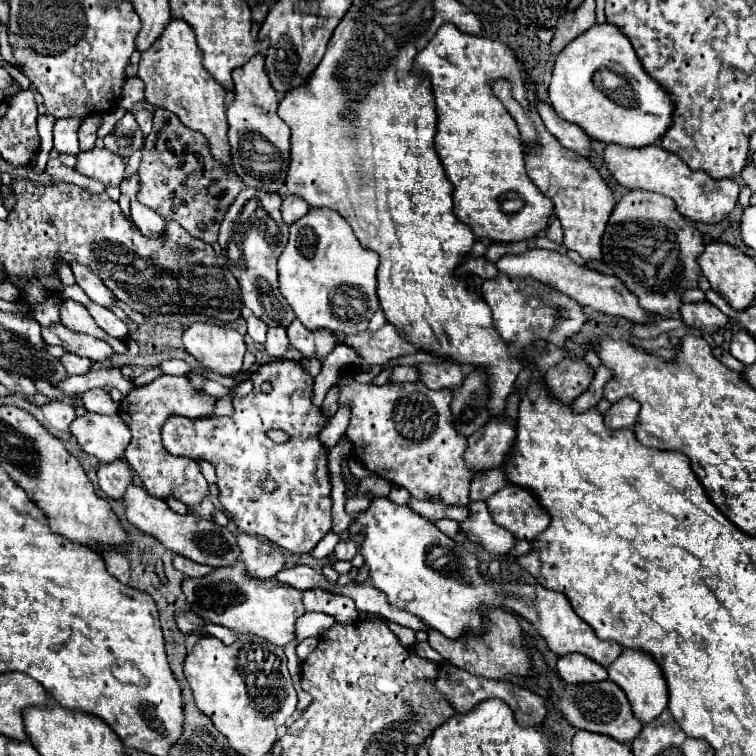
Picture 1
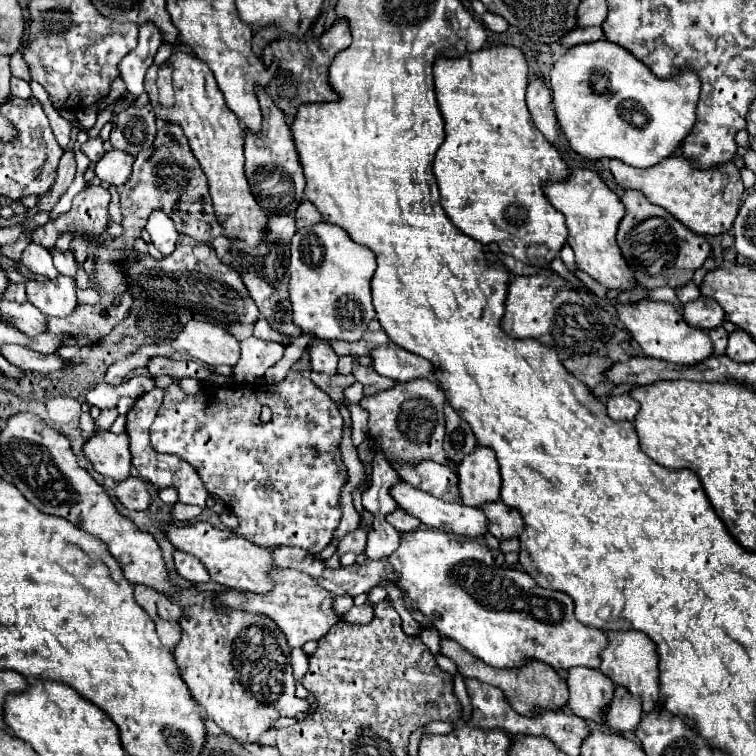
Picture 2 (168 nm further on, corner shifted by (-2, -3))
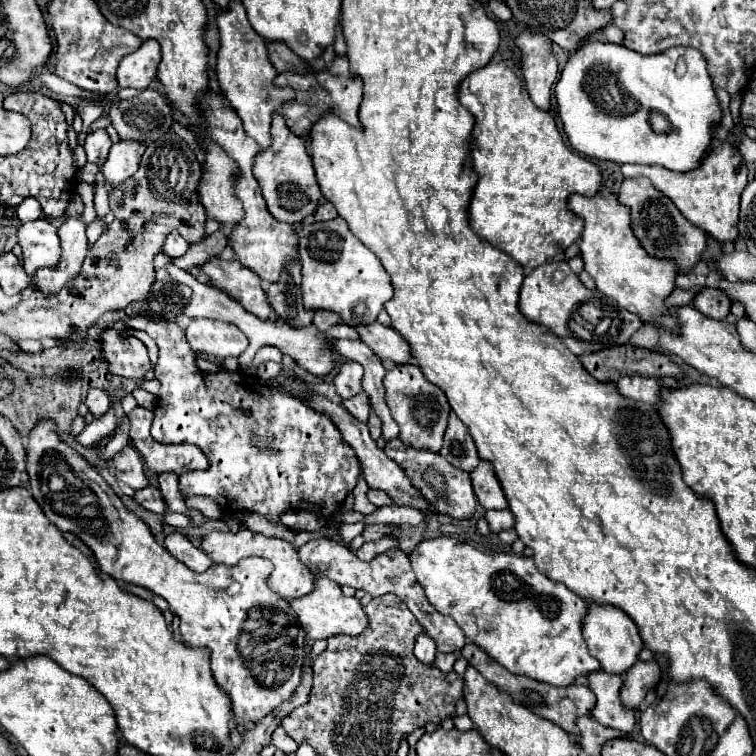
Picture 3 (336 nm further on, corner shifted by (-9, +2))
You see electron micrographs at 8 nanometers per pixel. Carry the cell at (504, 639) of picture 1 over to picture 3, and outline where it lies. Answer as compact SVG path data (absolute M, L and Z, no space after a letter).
M466 643L462 647L462 653L460 653L472 667L476 667L484 679L488 683L492 683L494 687L498 687L500 691L504 691L506 695L510 695L514 699L514 703L530 709L532 713L556 723L558 727L562 727L564 731L568 733L574 733L576 735L576 717L580 715L590 715L590 707L594 707L594 693L590 691L588 685L582 685L582 687L576 687L576 685L568 685L568 687L554 687L554 685L548 685L548 683L542 683L542 681L536 681L536 679L530 679L530 677L522 677L522 675L514 675L510 671L506 671L500 663L496 663L494 659L490 659L482 649L478 649L474 643Z

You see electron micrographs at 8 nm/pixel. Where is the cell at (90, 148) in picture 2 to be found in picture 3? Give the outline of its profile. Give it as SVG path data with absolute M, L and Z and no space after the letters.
M96 129L92 133L86 135L86 143L84 143L84 149L86 149L86 155L88 155L88 161L96 163L96 165L104 165L106 161L106 155L112 147L112 141L106 133L106 129Z

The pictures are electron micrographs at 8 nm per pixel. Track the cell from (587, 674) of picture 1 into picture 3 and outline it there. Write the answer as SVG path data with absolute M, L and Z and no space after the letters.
M592 671L586 675L586 679L588 687L596 695L596 705L592 707L590 717L596 719L600 725L630 733L636 723L636 711L630 711L620 703L622 677L606 675L604 671Z

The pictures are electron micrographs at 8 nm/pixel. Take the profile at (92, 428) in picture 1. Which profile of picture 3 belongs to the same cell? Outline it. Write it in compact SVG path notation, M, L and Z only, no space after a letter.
M126 445L120 453L114 455L112 467L114 467L114 475L120 483L130 485L132 489L140 489L140 487L148 485L142 459L132 445Z

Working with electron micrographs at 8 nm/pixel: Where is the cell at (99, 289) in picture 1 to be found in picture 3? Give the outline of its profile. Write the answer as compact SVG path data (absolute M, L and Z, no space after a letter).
M40 217L18 229L18 243L24 251L24 271L32 275L38 267L56 267L62 257L58 221Z

